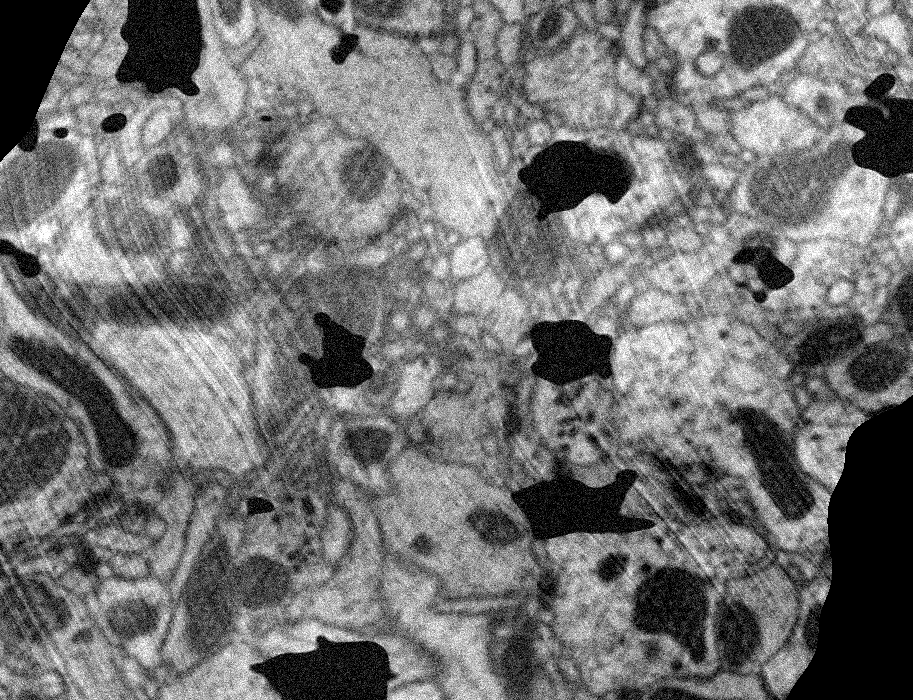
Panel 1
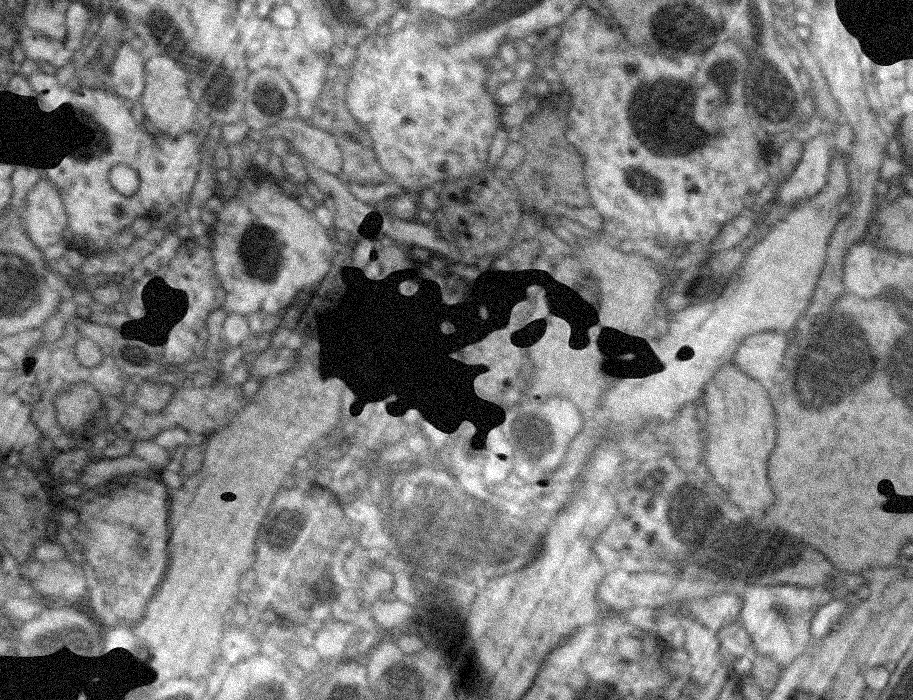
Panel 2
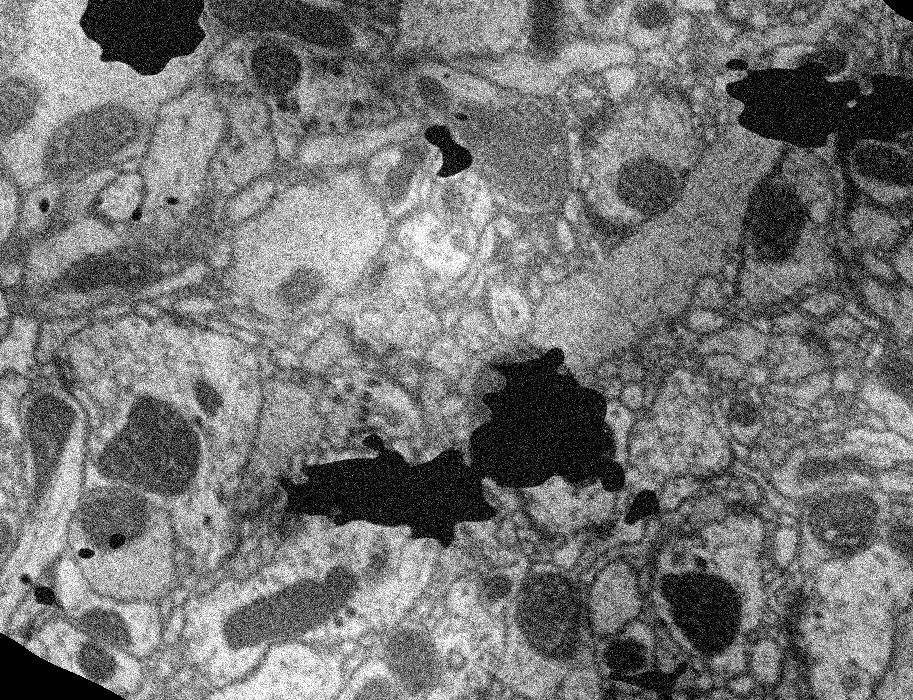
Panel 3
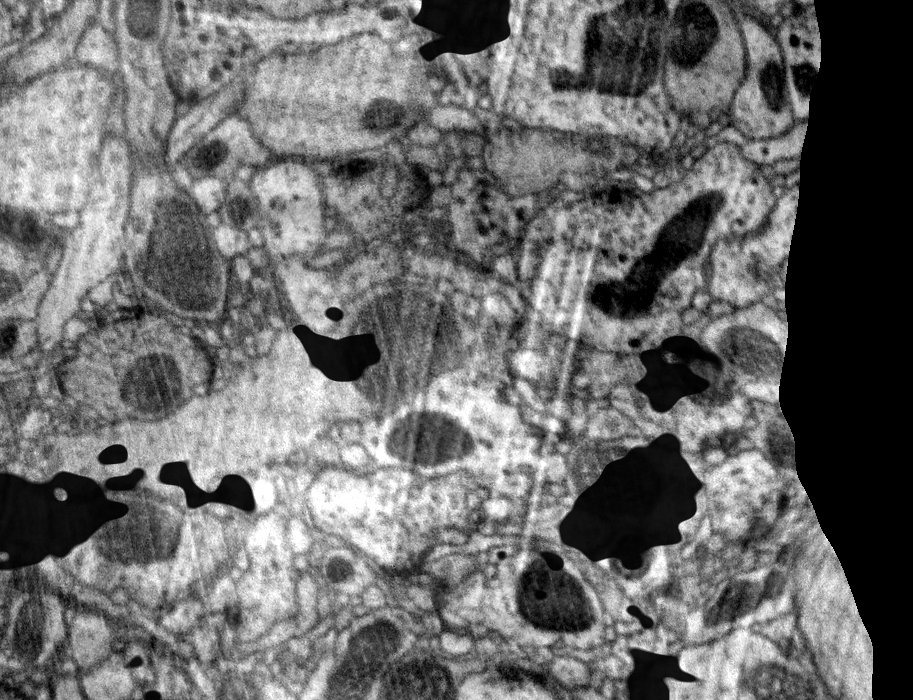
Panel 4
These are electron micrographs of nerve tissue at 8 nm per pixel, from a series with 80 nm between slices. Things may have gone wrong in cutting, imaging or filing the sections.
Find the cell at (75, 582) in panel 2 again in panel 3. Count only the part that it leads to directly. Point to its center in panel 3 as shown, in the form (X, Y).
(874, 226)

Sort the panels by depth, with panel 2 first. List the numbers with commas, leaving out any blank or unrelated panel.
2, 1, 3, 4

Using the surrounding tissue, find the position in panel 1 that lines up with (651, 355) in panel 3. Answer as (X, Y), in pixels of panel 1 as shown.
(501, 118)

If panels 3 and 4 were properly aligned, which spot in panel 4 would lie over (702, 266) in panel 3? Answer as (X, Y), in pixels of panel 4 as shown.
(207, 472)

